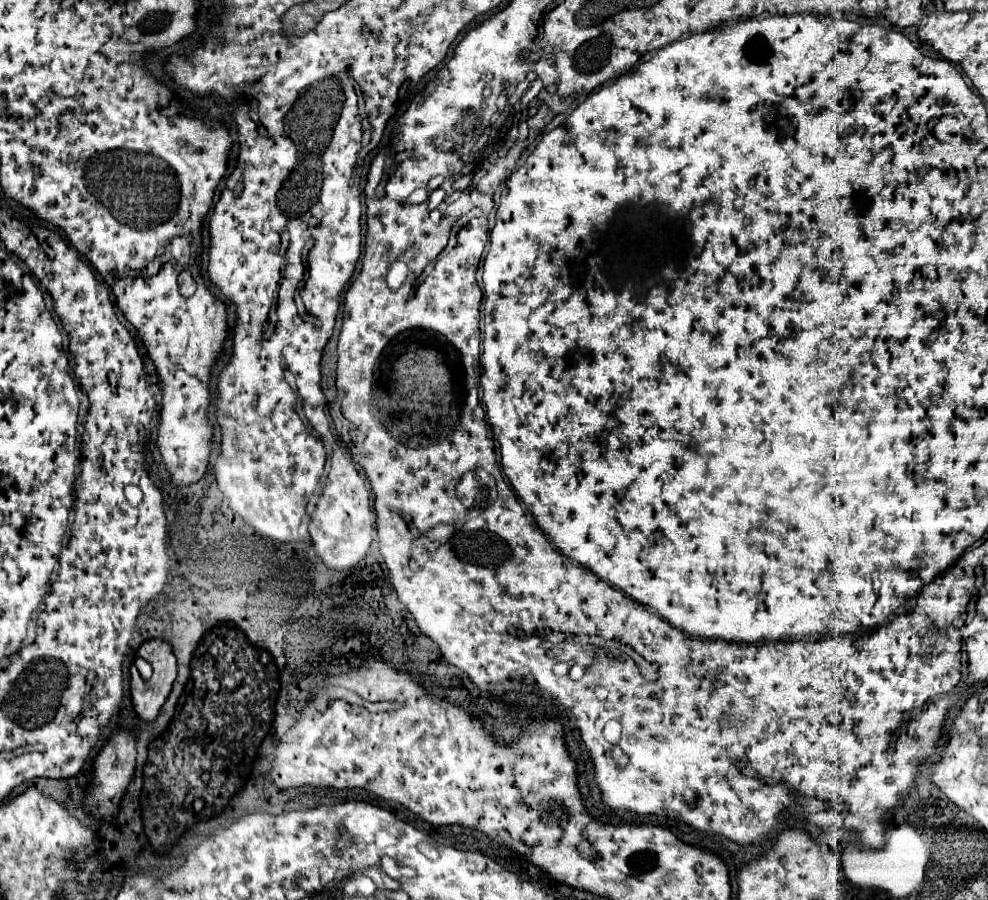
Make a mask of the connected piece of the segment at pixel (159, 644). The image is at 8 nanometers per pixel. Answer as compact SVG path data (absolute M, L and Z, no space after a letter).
M159 639L145 641L137 649L137 655L149 661L153 667L153 677L149 681L143 681L137 669L131 667L133 709L141 721L149 723L157 719L161 707L165 705L171 693L173 681L177 677L177 663L175 663L175 655L171 653L171 647Z

